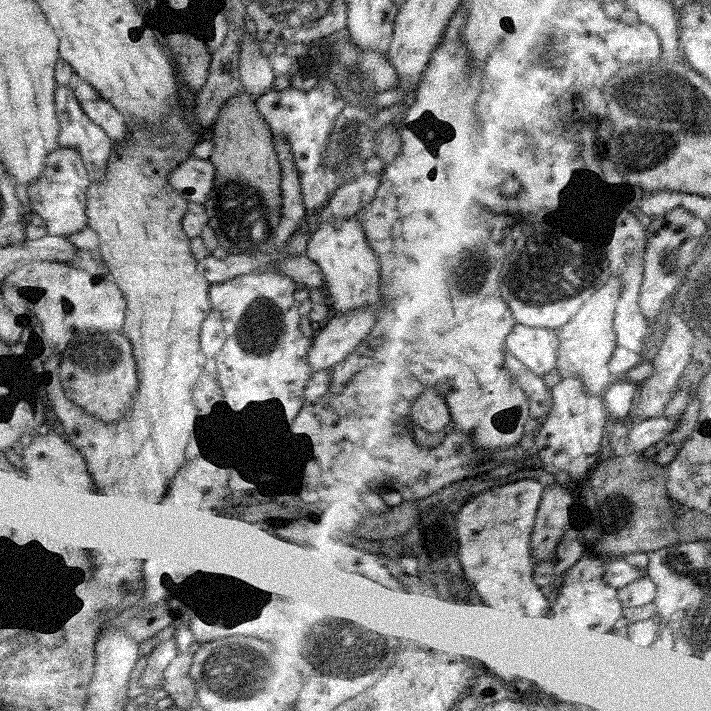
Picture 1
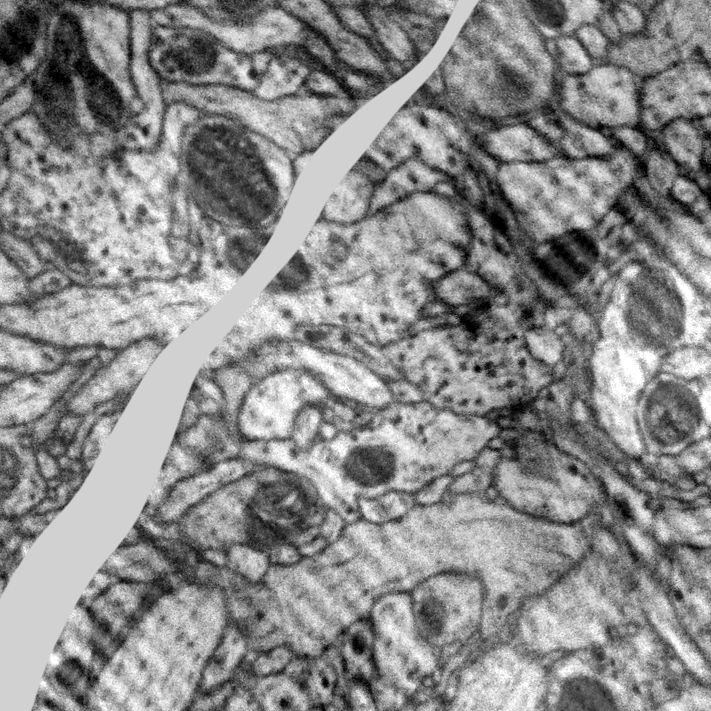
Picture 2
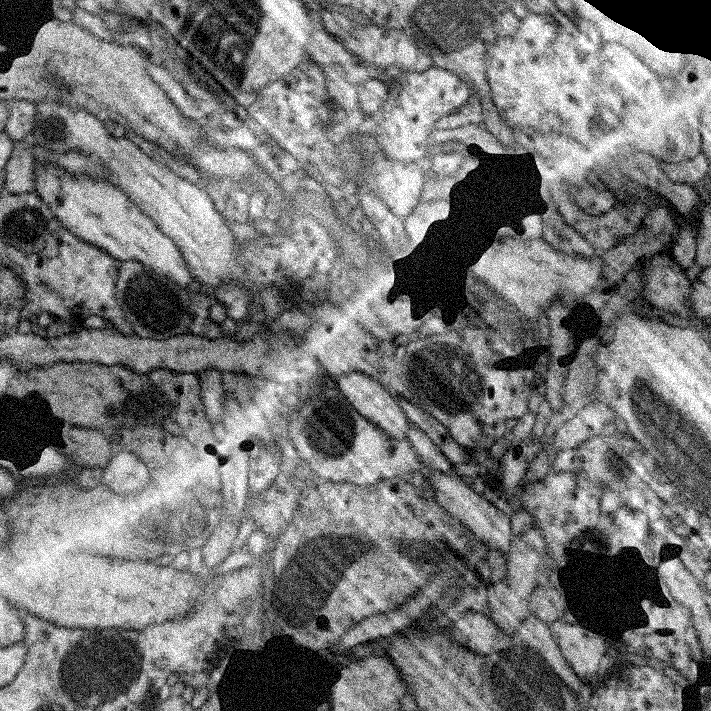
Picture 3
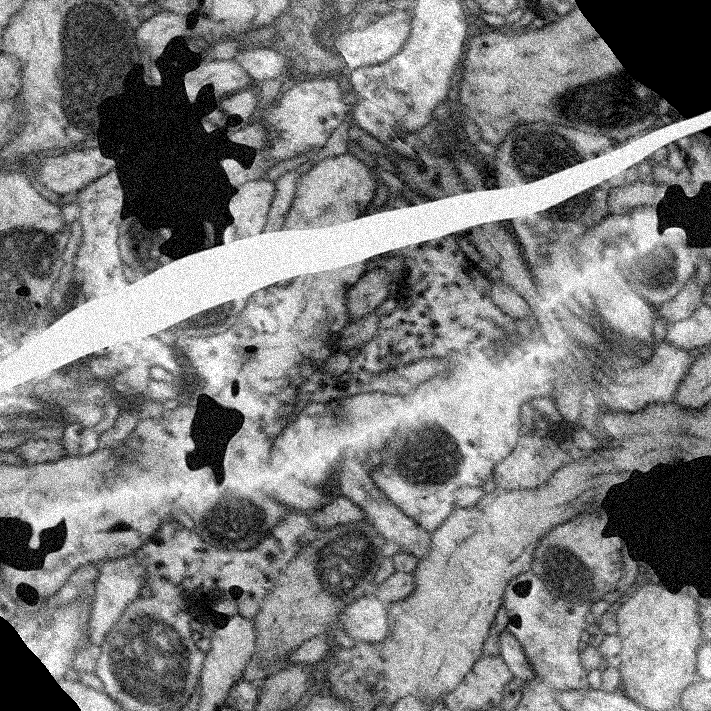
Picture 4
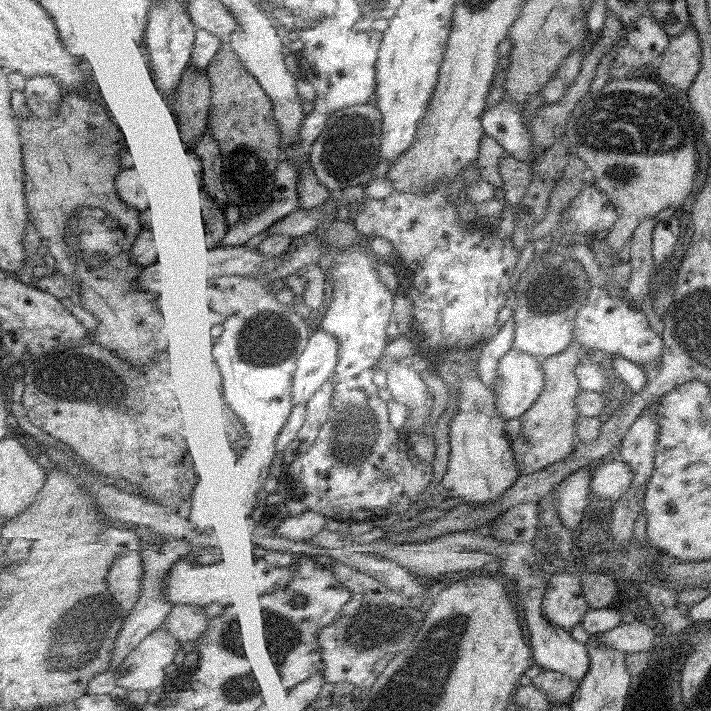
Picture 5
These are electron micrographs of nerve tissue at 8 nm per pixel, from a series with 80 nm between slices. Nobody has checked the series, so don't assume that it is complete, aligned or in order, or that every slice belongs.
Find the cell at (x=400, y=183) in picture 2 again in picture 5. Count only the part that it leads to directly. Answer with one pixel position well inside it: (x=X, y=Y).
(x=500, y=344)

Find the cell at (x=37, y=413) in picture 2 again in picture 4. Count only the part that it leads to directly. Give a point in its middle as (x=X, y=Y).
(x=118, y=583)

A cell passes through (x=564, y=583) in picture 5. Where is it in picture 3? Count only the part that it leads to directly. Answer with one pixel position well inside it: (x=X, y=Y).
(x=668, y=287)

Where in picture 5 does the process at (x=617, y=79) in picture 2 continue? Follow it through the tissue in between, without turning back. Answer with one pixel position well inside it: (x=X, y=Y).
(x=597, y=707)

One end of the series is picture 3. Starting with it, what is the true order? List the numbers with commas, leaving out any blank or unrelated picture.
3, 5, 4, 1, 2

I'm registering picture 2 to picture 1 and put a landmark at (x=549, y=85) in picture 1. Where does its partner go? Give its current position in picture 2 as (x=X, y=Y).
(x=82, y=219)

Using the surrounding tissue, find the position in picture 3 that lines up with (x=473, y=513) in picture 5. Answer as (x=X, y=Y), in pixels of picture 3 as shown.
(x=559, y=294)

